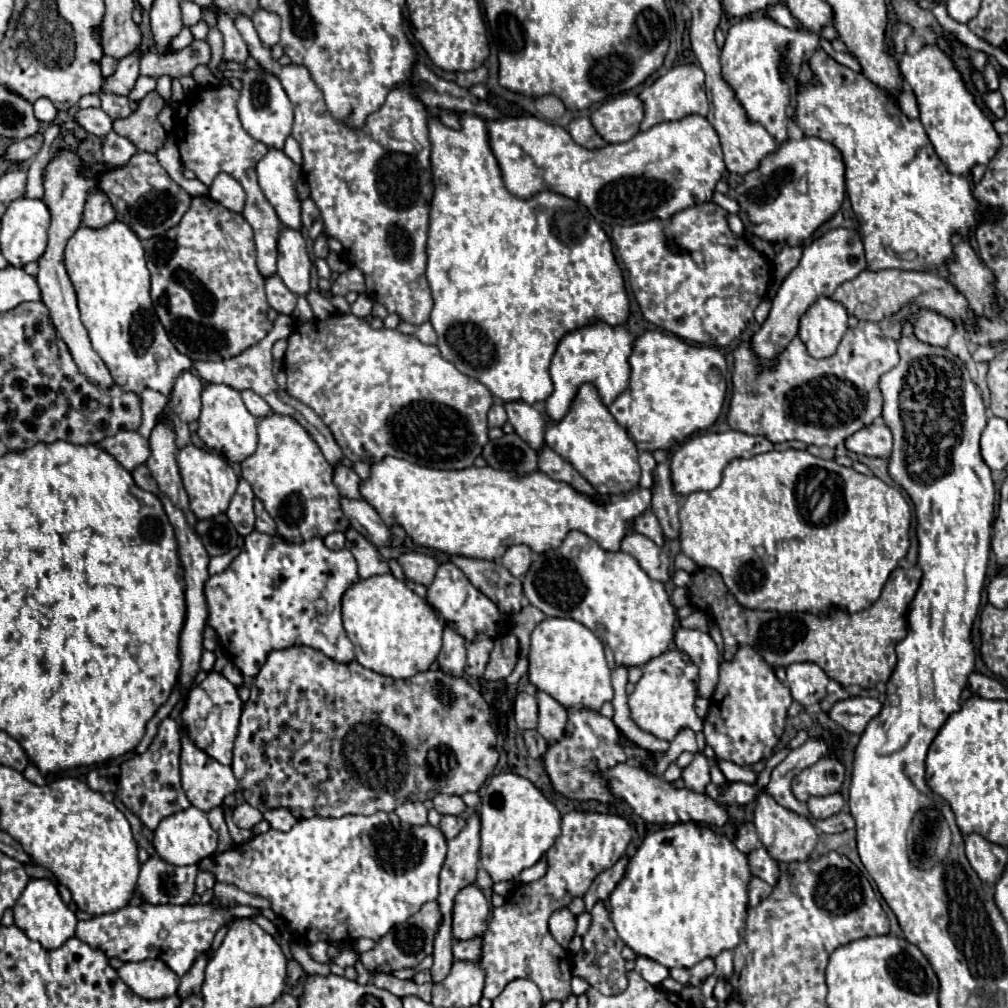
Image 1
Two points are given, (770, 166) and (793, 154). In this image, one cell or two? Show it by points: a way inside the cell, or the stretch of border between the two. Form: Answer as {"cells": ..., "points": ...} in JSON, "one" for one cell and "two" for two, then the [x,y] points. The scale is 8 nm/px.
{"cells":"one","points":[[781,162]]}

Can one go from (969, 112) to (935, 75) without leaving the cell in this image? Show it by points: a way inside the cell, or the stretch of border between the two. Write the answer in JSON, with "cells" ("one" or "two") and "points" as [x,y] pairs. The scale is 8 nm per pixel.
{"cells":"one","points":[[965,115],[958,113],[949,103]]}

